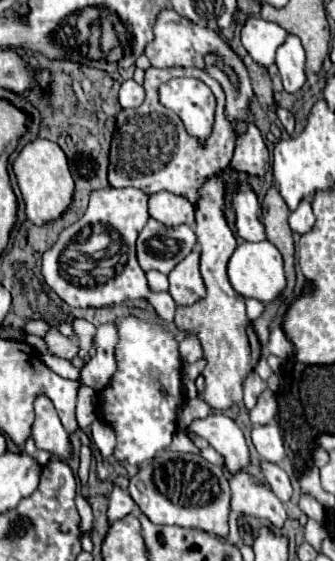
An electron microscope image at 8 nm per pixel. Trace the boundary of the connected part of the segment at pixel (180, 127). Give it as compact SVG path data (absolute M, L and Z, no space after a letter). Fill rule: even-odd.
M146 69L144 79L146 99L136 109L122 109L116 119L116 133L112 137L112 149L110 149L110 165L108 165L108 181L112 187L136 187L144 193L152 195L158 191L170 191L174 195L186 197L190 203L196 203L198 199L198 187L200 183L214 175L220 169L226 169L232 153L234 153L234 133L230 123L224 119L224 91L222 87L206 75L202 69ZM174 77L194 77L204 81L214 97L216 97L216 117L212 133L200 141L198 137L192 137L180 117L164 107L158 99L158 87Z

